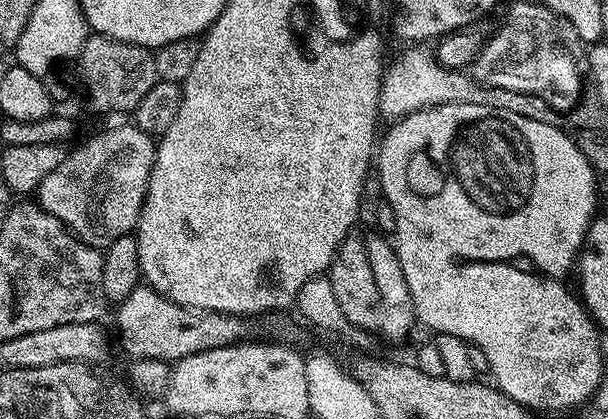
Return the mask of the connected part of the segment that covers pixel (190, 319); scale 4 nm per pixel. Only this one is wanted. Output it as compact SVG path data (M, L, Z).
M148 285L137 287L131 297L116 304L115 311L121 347L134 360L176 361L195 353L203 353L207 349L219 349L223 345L240 343L250 338L248 318L214 311L196 311L163 297Z

